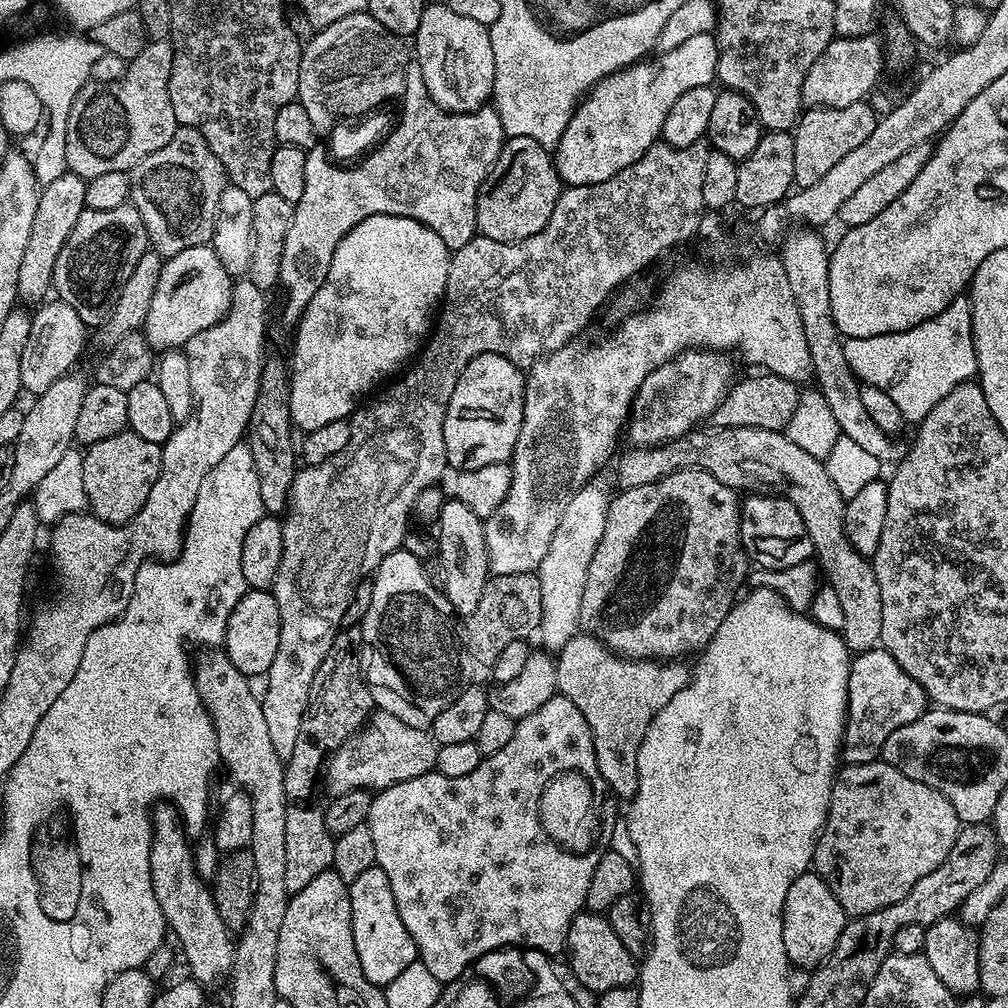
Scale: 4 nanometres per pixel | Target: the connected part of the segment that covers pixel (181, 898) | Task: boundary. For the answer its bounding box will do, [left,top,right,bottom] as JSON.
[150,802,236,986]

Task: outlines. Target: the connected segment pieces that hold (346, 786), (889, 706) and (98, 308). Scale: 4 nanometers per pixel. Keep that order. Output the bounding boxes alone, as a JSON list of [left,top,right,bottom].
[[326,711,437,796],[842,647,929,766],[52,202,149,325]]

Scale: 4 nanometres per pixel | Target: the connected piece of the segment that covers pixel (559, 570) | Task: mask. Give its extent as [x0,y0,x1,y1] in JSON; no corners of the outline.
[538,478,610,654]

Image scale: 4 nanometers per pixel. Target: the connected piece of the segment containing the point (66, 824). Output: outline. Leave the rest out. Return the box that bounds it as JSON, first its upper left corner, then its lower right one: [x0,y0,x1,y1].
[28,816,86,921]

